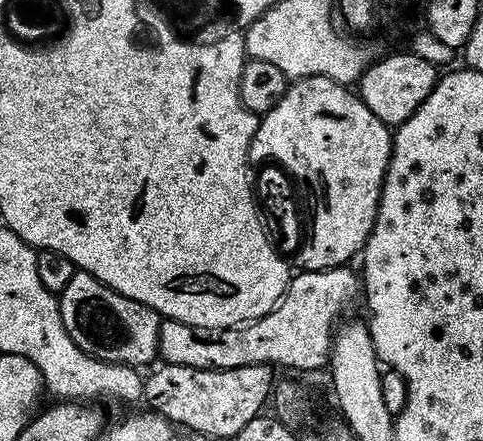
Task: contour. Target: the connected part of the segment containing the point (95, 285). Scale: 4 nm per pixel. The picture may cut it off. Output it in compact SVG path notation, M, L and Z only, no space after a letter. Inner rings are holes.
M78 272L71 276L67 288L63 288L59 295L63 324L92 358L98 358L101 362L114 362L120 366L132 366L142 368L152 358L158 357L157 333L162 324L160 314L147 308L147 304L139 304L127 296L105 286L95 276L84 272Z

